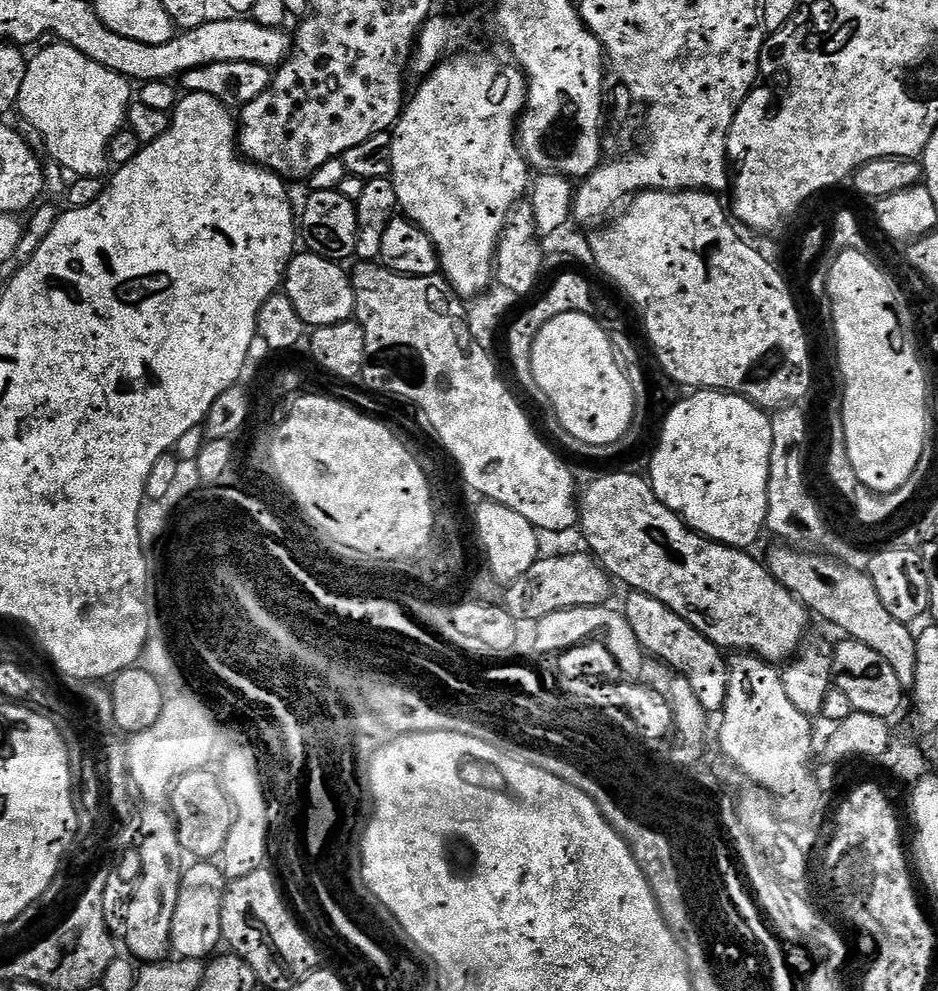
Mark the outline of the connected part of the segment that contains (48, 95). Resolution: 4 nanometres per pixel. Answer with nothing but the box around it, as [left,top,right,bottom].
[15,42,134,179]

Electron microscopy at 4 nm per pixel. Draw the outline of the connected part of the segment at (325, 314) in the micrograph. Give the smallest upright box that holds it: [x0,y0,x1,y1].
[282,250,356,329]

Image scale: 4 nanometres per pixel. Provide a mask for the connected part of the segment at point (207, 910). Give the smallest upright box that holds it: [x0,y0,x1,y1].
[171,861,228,961]

